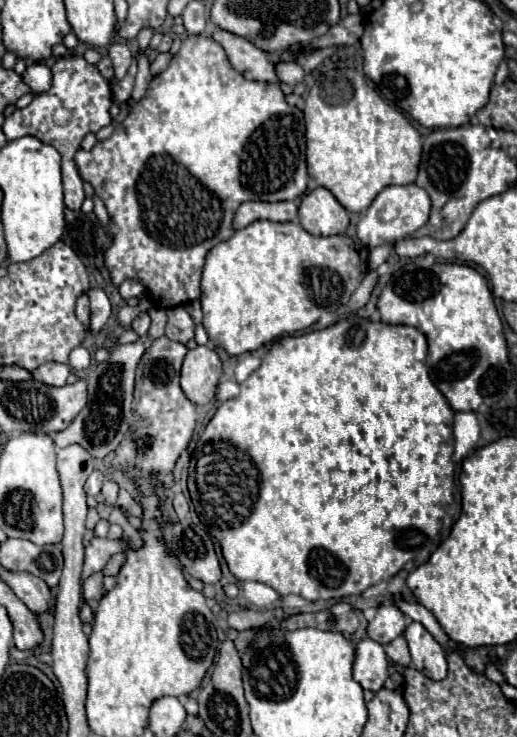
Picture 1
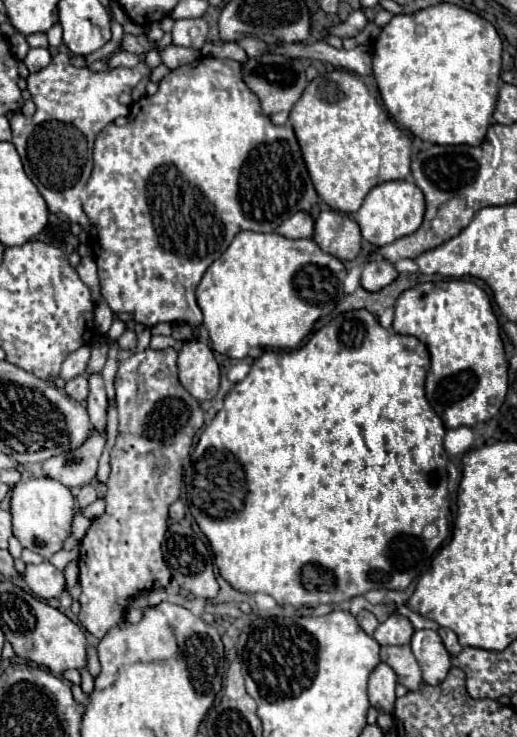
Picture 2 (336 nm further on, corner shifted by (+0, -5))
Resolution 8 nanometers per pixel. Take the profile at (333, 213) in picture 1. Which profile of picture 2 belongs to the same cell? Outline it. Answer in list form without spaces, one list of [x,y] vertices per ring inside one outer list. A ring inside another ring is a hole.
[[[322,211],[316,219],[314,237],[318,247],[324,253],[330,253],[332,257],[338,257],[340,261],[352,261],[360,253],[360,227],[356,221],[352,221],[348,215],[342,215],[340,211]]]

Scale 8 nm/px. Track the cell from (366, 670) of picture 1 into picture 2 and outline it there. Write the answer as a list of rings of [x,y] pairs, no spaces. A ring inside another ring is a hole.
[[[380,663],[368,679],[370,705],[376,711],[384,711],[384,713],[392,715],[394,713],[394,701],[396,701],[394,689],[396,689],[396,673],[386,663]]]

